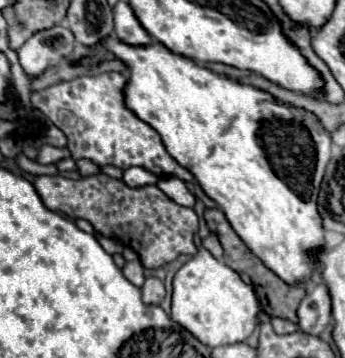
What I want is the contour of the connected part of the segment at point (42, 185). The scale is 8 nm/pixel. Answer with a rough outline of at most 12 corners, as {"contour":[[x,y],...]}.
{"contour":[[41,175],[47,209],[87,219],[147,269],[197,253],[199,221],[155,185]]}

